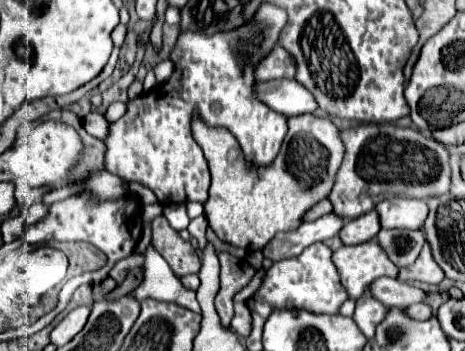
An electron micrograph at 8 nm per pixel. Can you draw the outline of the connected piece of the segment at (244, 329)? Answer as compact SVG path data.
M235 303L235 317L233 317L233 329L239 335L249 335L251 333L251 313L245 303Z

